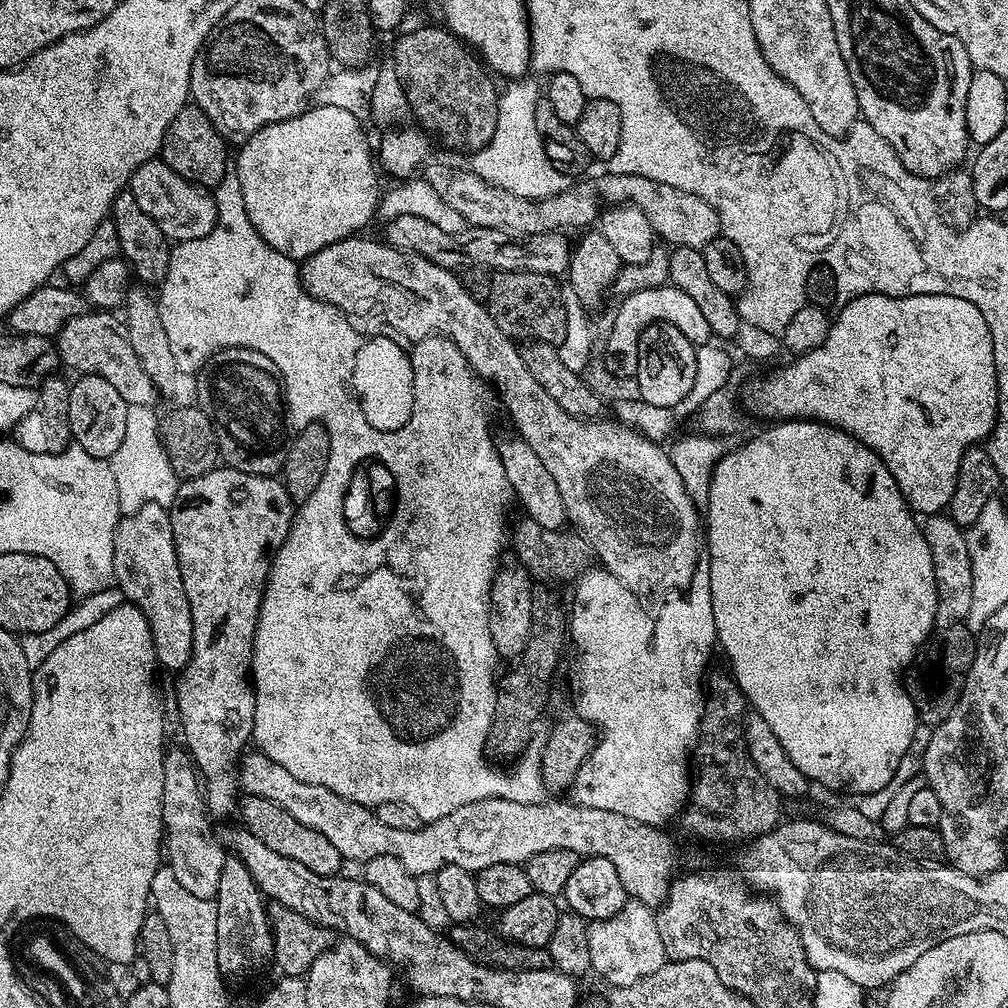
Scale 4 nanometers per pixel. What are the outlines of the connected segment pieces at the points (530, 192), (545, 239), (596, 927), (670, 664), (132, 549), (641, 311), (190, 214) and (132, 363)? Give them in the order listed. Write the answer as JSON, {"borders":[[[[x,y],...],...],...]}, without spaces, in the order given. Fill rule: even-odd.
{"borders":[[[[513,79],[509,83],[512,85],[499,93],[498,124],[494,126],[494,136],[487,146],[471,153],[470,168],[486,183],[510,190],[510,194],[518,194],[527,200],[549,200],[566,191],[570,180],[565,173],[556,169],[550,158],[544,156],[544,143],[534,126],[538,93],[535,82],[528,79]]],[[[399,215],[385,223],[385,243],[393,248],[417,253],[434,262],[435,265],[452,271],[466,267],[487,268],[492,272],[546,273],[561,277],[569,266],[571,247],[560,232],[534,232],[523,236],[500,231],[492,227],[465,226],[461,229],[447,229],[426,218],[414,215]]],[[[629,899],[614,918],[593,920],[588,925],[591,971],[612,988],[629,988],[654,974],[666,963],[662,934],[658,934],[656,912],[641,900]]],[[[697,563],[692,583],[686,589],[688,597],[685,600],[674,601],[668,608],[669,616],[647,616],[639,608],[641,601],[633,596],[629,588],[600,566],[589,568],[583,576],[579,577],[575,581],[574,590],[578,594],[576,599],[576,629],[570,634],[570,640],[572,644],[574,642],[580,647],[580,673],[577,671],[574,676],[574,686],[576,682],[576,708],[574,708],[574,712],[575,715],[588,721],[593,729],[599,730],[599,732],[598,739],[592,745],[592,751],[584,759],[578,774],[574,778],[570,789],[571,799],[582,806],[590,806],[598,810],[610,810],[614,814],[622,814],[626,818],[637,820],[643,824],[664,826],[664,823],[676,811],[677,815],[688,802],[690,795],[688,760],[690,764],[690,753],[693,751],[700,734],[700,716],[704,713],[706,699],[706,692],[702,685],[705,683],[706,673],[709,671],[708,659],[712,656],[712,647],[715,649],[718,644],[716,627],[714,626],[714,606],[710,602],[710,570],[707,563]]],[[[147,504],[142,506],[142,510],[129,512],[121,519],[114,534],[114,574],[115,587],[120,587],[124,595],[121,597],[142,610],[142,614],[146,614],[146,622],[150,622],[157,665],[171,674],[183,672],[190,662],[194,646],[192,615],[186,586],[182,586],[172,517],[165,505]]],[[[670,282],[650,290],[638,290],[623,297],[619,303],[620,309],[617,310],[616,317],[608,328],[608,337],[604,340],[604,364],[616,376],[635,377],[639,360],[639,336],[644,328],[654,322],[671,324],[695,346],[707,345],[713,337],[709,323],[695,301]]],[[[153,158],[138,166],[138,170],[133,172],[130,181],[130,191],[134,194],[134,202],[154,218],[158,230],[168,237],[169,241],[179,242],[181,240],[193,240],[194,238],[206,238],[210,230],[214,230],[216,225],[216,198],[209,189],[200,187],[199,184],[191,184],[182,174],[178,174],[167,164],[165,160]]],[[[85,310],[82,315],[70,318],[54,337],[61,365],[65,369],[73,368],[76,374],[106,378],[128,405],[155,405],[158,389],[150,382],[150,374],[142,370],[142,362],[138,362],[138,354],[134,354],[134,346],[130,346],[123,323],[112,316],[115,315],[108,310]]]]}

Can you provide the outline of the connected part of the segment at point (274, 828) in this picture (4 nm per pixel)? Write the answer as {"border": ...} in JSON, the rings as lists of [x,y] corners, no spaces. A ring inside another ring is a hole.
{"border":[[[241,795],[238,801],[239,823],[254,834],[254,838],[259,838],[265,846],[270,846],[270,850],[282,854],[286,858],[294,858],[294,862],[302,862],[309,870],[314,870],[314,874],[323,876],[335,876],[341,871],[342,858],[338,850],[331,842],[318,834],[318,830],[310,830],[310,826],[302,826],[294,814],[290,814],[282,806],[270,802],[270,798],[261,796]]]}

